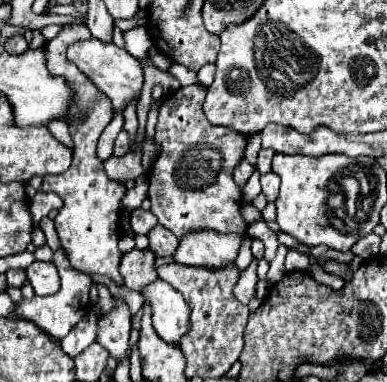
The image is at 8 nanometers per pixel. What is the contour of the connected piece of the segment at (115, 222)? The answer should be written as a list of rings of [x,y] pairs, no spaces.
[[[66,23],[62,31],[46,45],[50,73],[64,77],[74,89],[74,99],[70,107],[72,113],[70,133],[74,139],[74,159],[70,169],[64,171],[62,175],[46,175],[42,183],[42,191],[54,191],[64,199],[64,207],[54,219],[54,225],[72,267],[84,273],[106,275],[116,285],[124,285],[124,279],[118,273],[118,265],[122,259],[122,253],[118,249],[118,239],[122,237],[120,201],[126,193],[126,187],[122,183],[108,179],[102,161],[96,157],[98,137],[104,131],[104,127],[112,121],[110,99],[106,99],[106,95],[102,95],[94,87],[94,83],[86,81],[86,75],[66,57],[66,49],[70,47],[70,43],[90,38],[91,33],[84,23]]]

